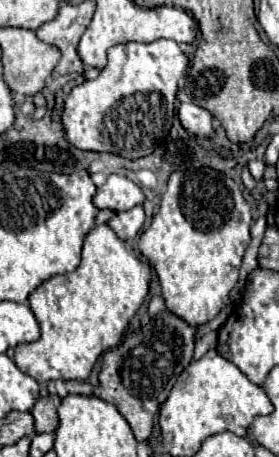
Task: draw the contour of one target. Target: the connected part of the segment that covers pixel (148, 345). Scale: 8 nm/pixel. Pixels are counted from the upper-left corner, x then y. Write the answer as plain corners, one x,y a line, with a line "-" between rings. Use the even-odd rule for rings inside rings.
164,313
148,329
126,335
122,345
104,353
104,367
100,371
102,399
112,403
128,421
136,441
146,441
154,427
154,415
160,407
158,399
166,399
172,383
190,365
194,351
194,327
188,327
172,313

